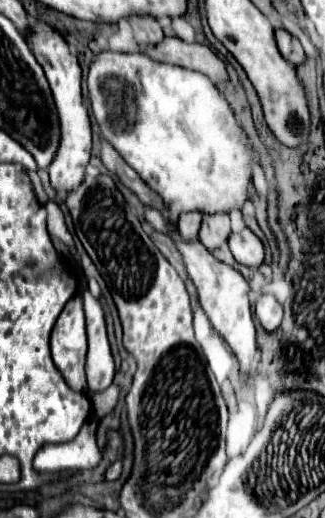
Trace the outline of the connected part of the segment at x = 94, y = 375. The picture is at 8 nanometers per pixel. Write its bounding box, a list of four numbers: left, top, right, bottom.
[83,288,115,392]

